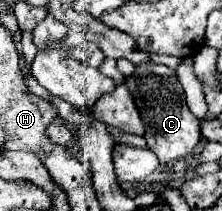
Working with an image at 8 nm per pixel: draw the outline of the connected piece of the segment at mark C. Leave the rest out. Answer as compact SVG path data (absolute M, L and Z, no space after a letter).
M150 61L150 63L136 65L136 71L128 75L124 83L132 93L140 117L146 125L146 135L144 135L146 145L152 153L156 153L158 161L166 165L170 161L190 155L200 141L200 131L198 131L200 121L190 113L186 105L186 95L176 77L176 71L166 65L156 65Z

